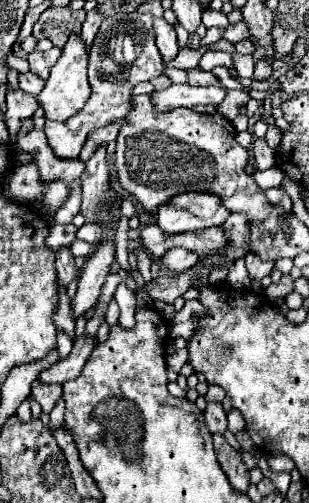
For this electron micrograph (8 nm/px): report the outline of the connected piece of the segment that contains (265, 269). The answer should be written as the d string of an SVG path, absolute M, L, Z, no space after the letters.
M248 253L248 255L246 255L246 267L248 267L250 279L260 281L262 277L266 277L266 275L272 273L274 261L262 261L256 253Z

